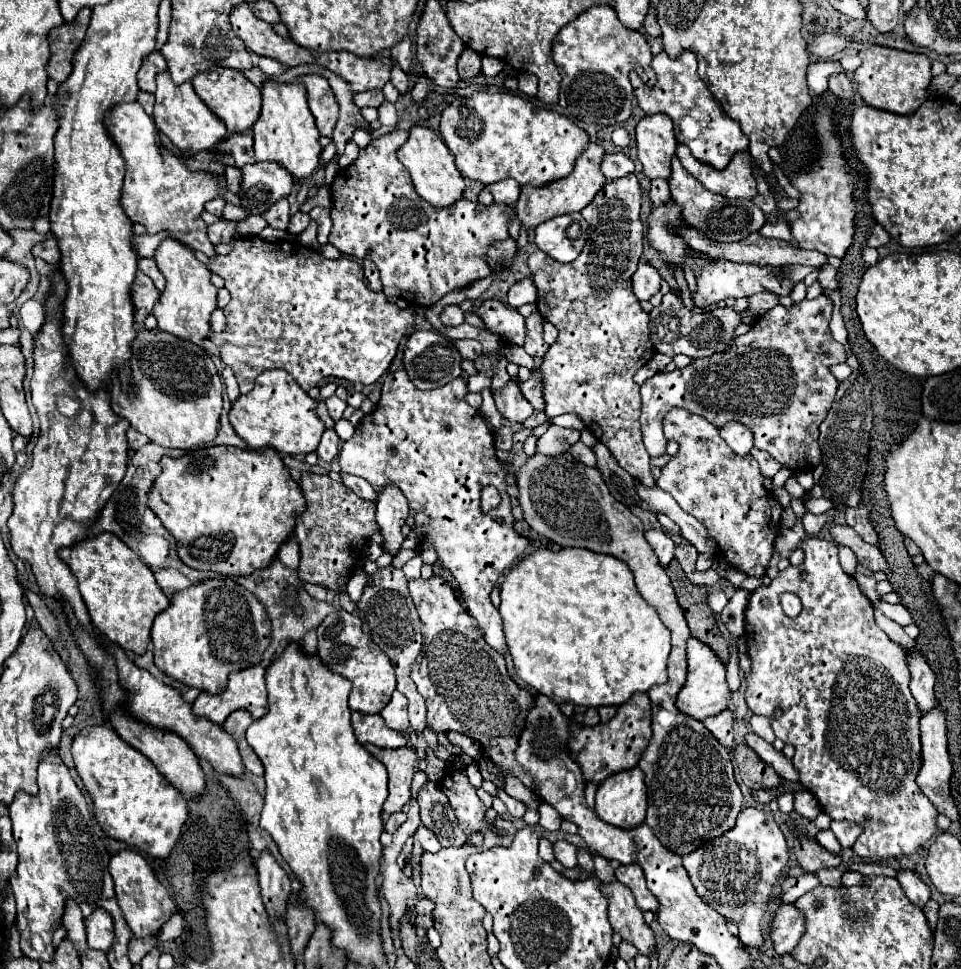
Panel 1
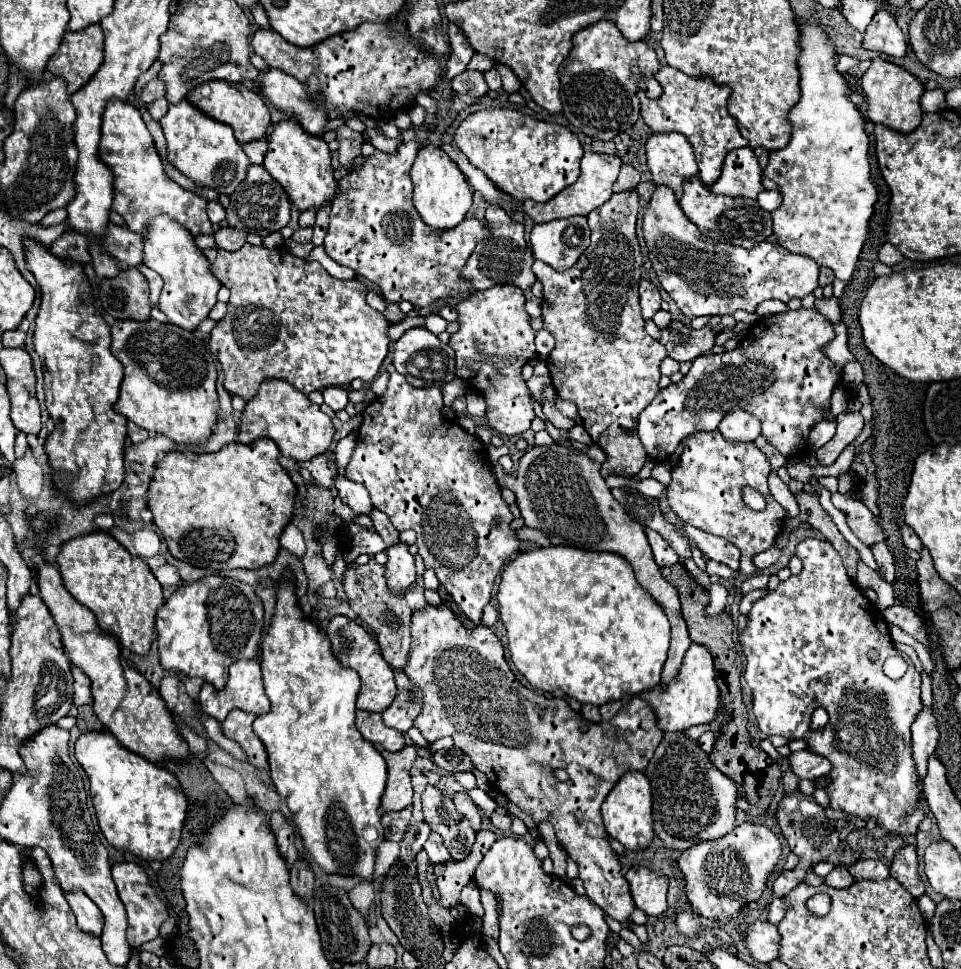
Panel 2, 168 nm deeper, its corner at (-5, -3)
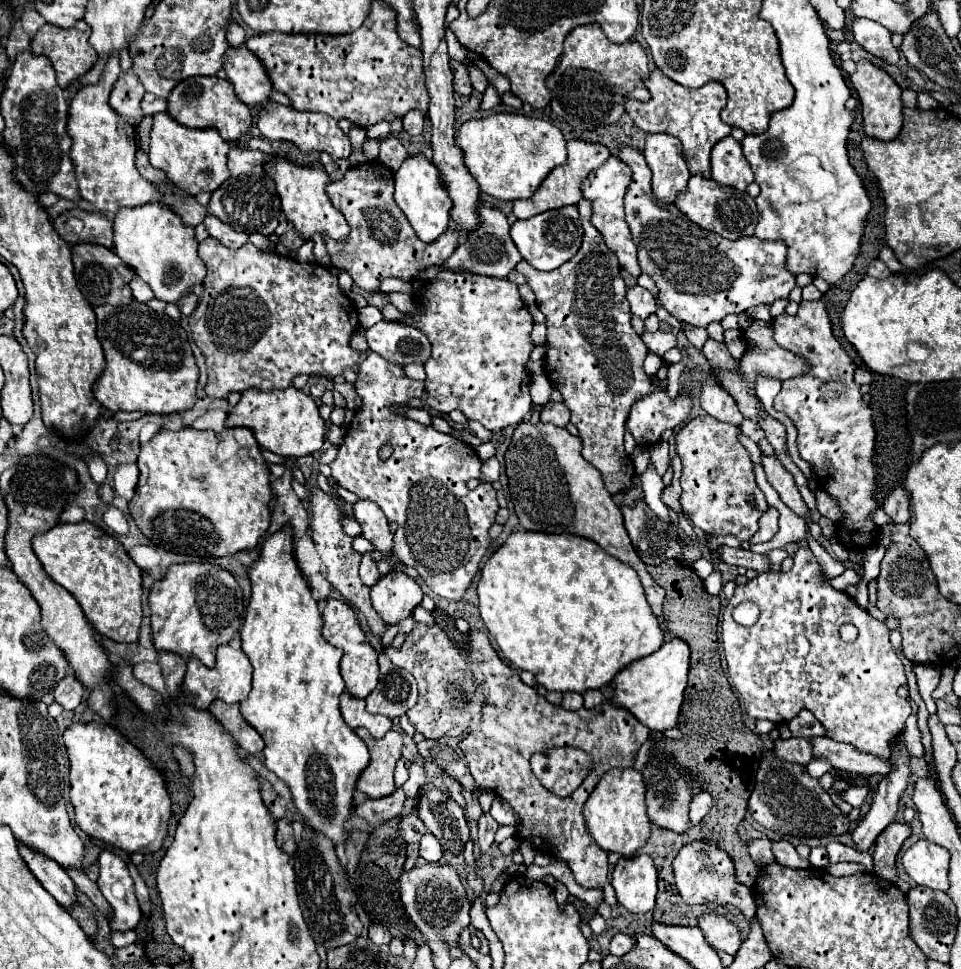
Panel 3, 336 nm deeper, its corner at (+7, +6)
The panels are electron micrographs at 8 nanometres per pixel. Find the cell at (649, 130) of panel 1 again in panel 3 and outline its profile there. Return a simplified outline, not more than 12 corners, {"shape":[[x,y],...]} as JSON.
{"shape":[[646,137],[656,199],[674,203],[690,179],[678,139]]}

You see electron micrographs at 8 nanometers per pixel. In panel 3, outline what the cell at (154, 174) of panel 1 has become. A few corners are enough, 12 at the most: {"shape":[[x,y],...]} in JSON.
{"shape":[[112,55],[68,109],[80,195],[106,215],[164,203],[110,105]]}

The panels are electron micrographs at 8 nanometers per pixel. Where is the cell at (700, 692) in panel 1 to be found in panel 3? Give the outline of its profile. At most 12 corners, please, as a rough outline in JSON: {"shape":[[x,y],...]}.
{"shape":[[672,637],[612,679],[652,731],[678,725],[688,643]]}

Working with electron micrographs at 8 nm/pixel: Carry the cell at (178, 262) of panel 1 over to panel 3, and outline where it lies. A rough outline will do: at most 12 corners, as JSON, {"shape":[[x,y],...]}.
{"shape":[[166,205],[124,207],[114,251],[178,303],[206,277],[194,227]]}

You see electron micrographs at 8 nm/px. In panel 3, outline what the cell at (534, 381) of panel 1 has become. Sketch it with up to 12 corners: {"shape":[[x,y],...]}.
{"shape":[[548,401],[540,421],[566,427],[570,411],[564,403]]}

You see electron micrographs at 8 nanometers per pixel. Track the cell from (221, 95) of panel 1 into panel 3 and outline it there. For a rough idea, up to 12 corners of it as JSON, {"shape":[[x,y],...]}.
{"shape":[[220,77],[180,81],[168,113],[214,127],[228,143],[248,135],[250,107]]}

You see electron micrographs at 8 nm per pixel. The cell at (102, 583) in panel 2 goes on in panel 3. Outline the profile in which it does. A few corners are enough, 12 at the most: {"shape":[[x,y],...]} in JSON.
{"shape":[[88,521],[32,547],[100,635],[134,643],[142,571]]}

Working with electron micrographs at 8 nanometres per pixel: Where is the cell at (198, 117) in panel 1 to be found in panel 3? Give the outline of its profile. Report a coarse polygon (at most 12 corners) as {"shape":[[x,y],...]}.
{"shape":[[156,113],[150,163],[184,191],[216,191],[230,143]]}

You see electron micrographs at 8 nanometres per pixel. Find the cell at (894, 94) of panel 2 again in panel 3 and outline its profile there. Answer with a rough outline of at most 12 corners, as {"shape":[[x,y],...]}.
{"shape":[[868,59],[850,81],[866,135],[890,141],[904,119],[900,85]]}

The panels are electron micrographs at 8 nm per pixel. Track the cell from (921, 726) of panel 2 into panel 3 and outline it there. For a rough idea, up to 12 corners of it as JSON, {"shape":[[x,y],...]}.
{"shape":[[904,741],[890,757],[868,815],[852,833],[868,851],[896,821],[900,797],[912,775]]}

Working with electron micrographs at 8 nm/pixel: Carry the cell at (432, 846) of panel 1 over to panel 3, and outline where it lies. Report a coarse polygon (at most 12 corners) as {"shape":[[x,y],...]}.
{"shape":[[432,833],[420,839],[420,857],[428,863],[442,859],[442,847]]}

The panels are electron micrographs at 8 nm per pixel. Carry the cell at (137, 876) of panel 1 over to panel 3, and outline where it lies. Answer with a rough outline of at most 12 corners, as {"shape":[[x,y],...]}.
{"shape":[[102,851],[98,887],[114,909],[112,931],[142,917],[126,863]]}

